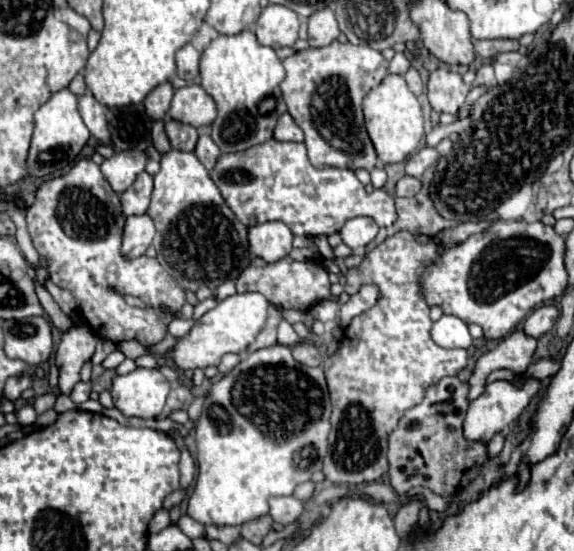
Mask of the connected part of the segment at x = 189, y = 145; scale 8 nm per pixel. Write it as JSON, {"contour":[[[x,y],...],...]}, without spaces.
{"contour":[[[167,120],[165,122],[165,132],[167,132],[167,138],[171,142],[171,148],[183,150],[183,152],[193,152],[195,150],[199,134],[193,126],[181,124],[177,120]]]}

